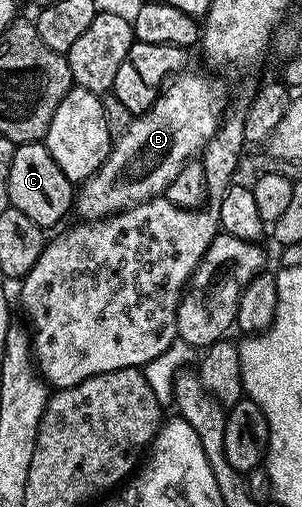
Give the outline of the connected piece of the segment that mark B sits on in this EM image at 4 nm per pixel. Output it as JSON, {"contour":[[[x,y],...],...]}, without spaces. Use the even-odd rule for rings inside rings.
{"contour":[[[188,73],[173,77],[165,85],[156,103],[144,114],[135,115],[130,128],[126,128],[121,138],[113,141],[112,150],[106,156],[102,168],[98,168],[98,172],[94,172],[94,176],[90,176],[83,183],[75,195],[74,214],[77,214],[77,219],[109,218],[121,210],[129,210],[131,206],[161,197],[166,187],[174,180],[174,176],[178,176],[178,172],[182,172],[187,162],[193,161],[203,151],[204,145],[215,136],[226,110],[226,102],[224,106],[219,88],[206,75]]]}

